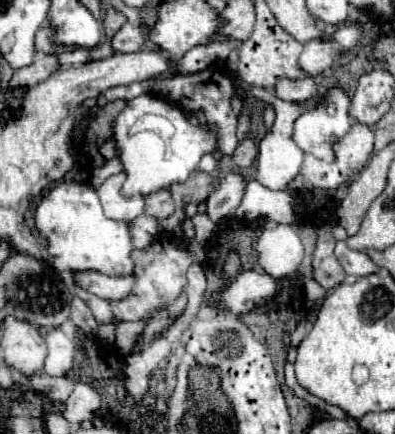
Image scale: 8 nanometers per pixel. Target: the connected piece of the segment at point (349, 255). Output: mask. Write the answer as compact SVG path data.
M345 241L337 243L335 257L339 259L339 263L343 265L343 269L349 277L367 277L377 271L377 265L365 253L349 249Z

